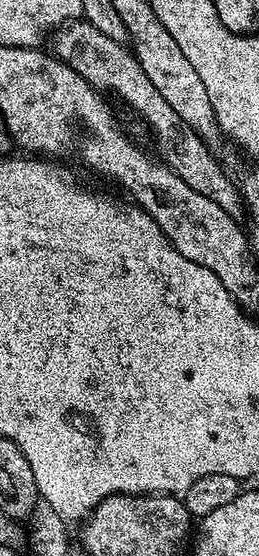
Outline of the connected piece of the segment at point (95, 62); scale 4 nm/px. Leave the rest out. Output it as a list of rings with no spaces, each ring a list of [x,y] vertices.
[[[84,21],[66,22],[56,32],[55,38],[57,40],[51,47],[52,54],[62,59],[71,69],[75,69],[75,73],[79,73],[79,77],[86,79],[93,87],[104,89],[106,92],[108,92],[107,90],[114,91],[139,118],[145,119],[146,125],[153,130],[153,135],[157,138],[158,152],[156,151],[156,154],[162,163],[173,170],[175,177],[179,177],[179,181],[191,185],[191,189],[195,189],[195,193],[203,193],[207,197],[211,197],[211,201],[215,201],[215,205],[219,205],[219,209],[223,209],[228,215],[237,217],[240,216],[240,211],[242,214],[243,200],[238,180],[236,178],[232,179],[225,172],[224,165],[213,156],[214,148],[201,139],[199,133],[195,133],[195,129],[188,127],[179,117],[179,113],[175,113],[175,109],[171,109],[171,105],[167,105],[167,101],[163,101],[163,96],[155,90],[155,85],[151,85],[147,73],[143,73],[143,65],[139,65],[136,55],[126,44],[111,41],[111,37],[99,33],[99,29],[95,29],[95,25]]]

